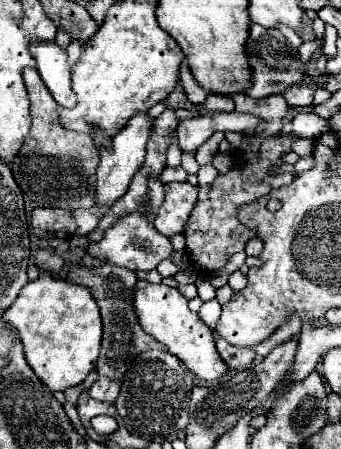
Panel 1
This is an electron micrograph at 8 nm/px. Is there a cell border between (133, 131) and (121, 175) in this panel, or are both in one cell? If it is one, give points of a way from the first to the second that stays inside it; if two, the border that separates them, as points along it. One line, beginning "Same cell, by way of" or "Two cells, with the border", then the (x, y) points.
Same cell, by way of (124, 166)

